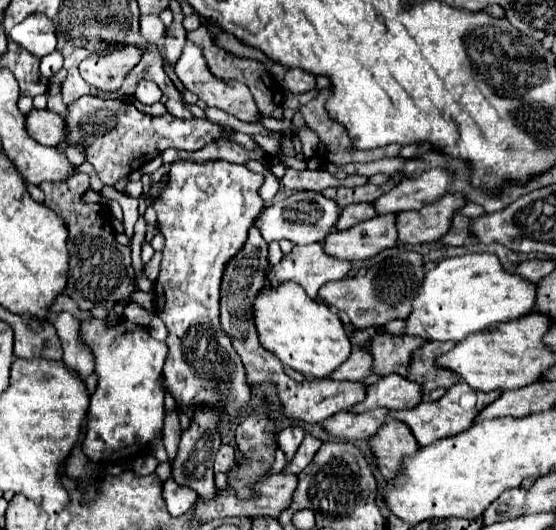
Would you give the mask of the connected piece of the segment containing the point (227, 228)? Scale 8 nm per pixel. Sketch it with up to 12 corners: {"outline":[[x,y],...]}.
{"outline":[[177,161],[153,209],[155,313],[179,405],[251,399],[219,323],[265,177]]}

